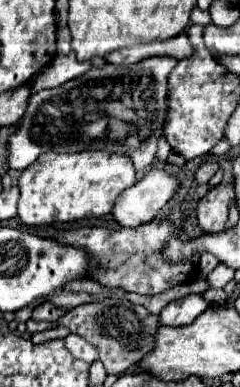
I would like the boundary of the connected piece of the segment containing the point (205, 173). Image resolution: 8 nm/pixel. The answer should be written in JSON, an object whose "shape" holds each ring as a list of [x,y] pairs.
{"shape":[[[207,161],[207,163],[203,163],[201,167],[199,167],[199,171],[197,171],[197,175],[195,175],[195,179],[197,179],[197,183],[207,183],[215,173],[217,173],[217,169],[219,169],[219,165],[215,163],[215,161]]]}

